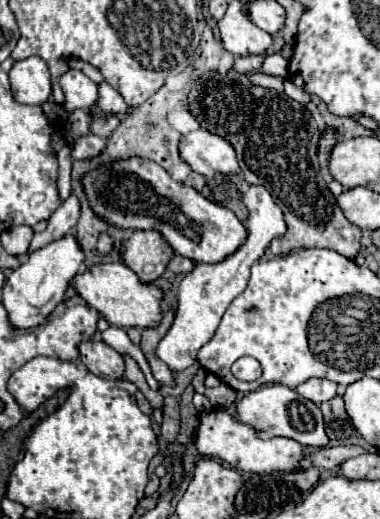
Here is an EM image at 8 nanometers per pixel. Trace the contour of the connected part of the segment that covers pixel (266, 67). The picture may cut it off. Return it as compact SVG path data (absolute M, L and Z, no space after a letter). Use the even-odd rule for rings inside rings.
M270 52L270 54L266 54L260 72L270 74L270 76L286 78L286 76L288 76L288 70L286 70L286 58L284 58L280 52Z

